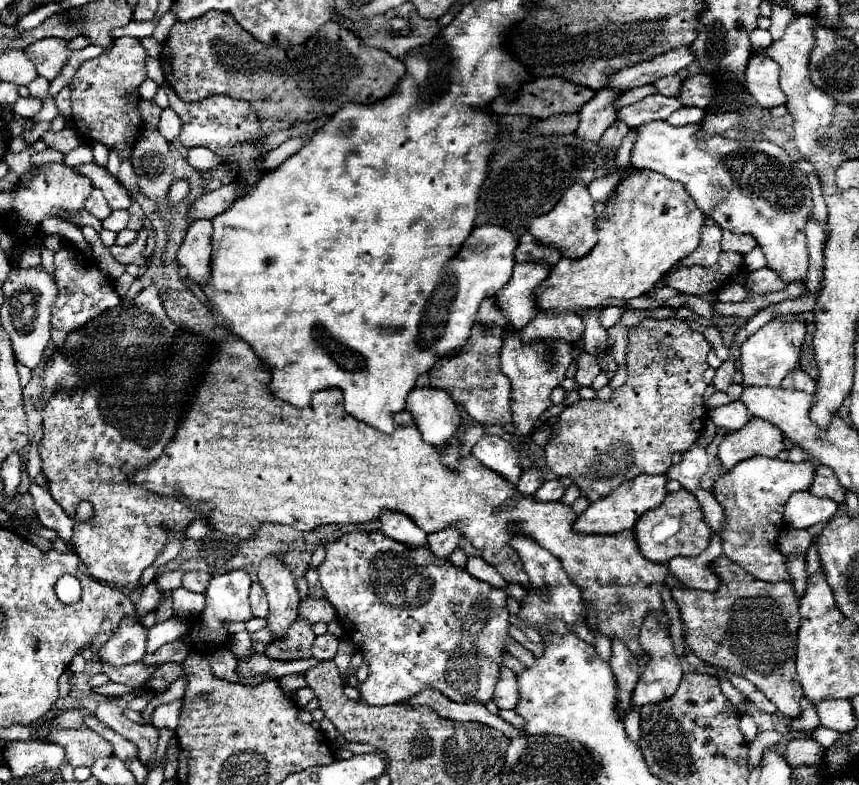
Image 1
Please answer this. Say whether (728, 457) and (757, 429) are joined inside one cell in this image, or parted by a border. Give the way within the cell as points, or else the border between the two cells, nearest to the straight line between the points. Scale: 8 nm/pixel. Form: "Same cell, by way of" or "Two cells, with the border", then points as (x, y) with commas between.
Same cell, by way of (748, 450)

